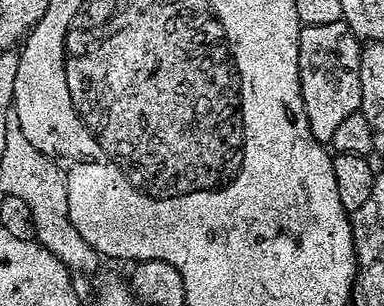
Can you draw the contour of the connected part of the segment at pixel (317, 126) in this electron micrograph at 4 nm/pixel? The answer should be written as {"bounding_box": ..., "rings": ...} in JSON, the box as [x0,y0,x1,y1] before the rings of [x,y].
{"bounding_box":[298,18,362,145],"rings":[[[343,18],[334,21],[330,25],[310,25],[309,27],[301,26],[300,40],[298,41],[298,77],[300,78],[300,92],[302,93],[302,105],[306,113],[306,121],[310,125],[310,133],[319,143],[328,145],[331,144],[335,130],[342,121],[346,121],[346,117],[350,117],[350,113],[360,110],[360,102],[362,101],[362,85],[358,82],[358,61],[360,60],[360,49],[362,43],[357,39],[348,26],[344,24]]]}

